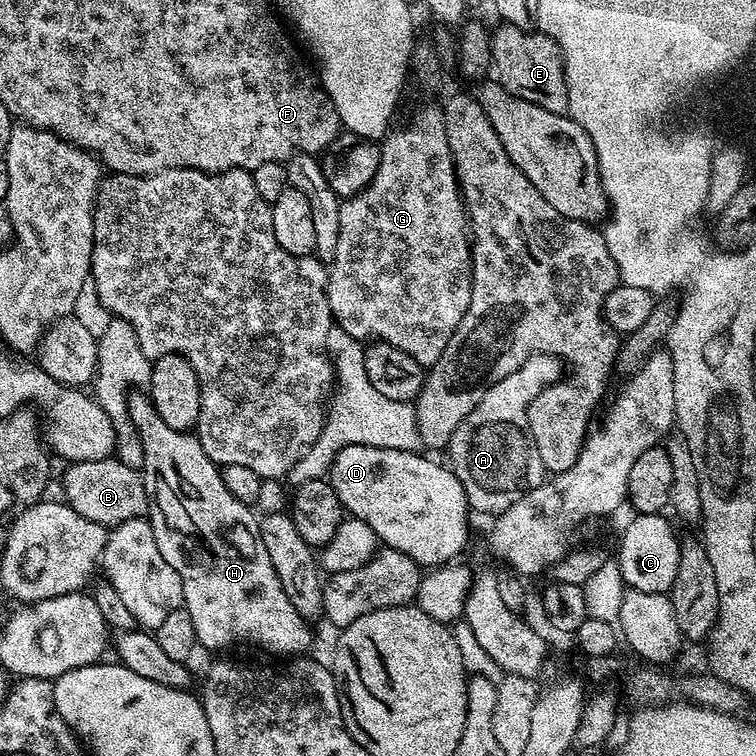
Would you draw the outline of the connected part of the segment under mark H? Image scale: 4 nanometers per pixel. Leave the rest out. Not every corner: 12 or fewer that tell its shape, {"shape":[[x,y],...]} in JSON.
{"shape":[[128,413],[158,550],[203,649],[312,644],[200,437]]}

